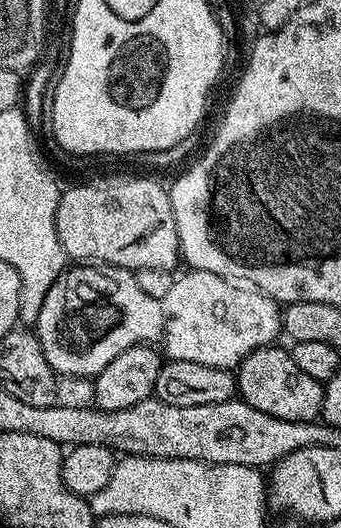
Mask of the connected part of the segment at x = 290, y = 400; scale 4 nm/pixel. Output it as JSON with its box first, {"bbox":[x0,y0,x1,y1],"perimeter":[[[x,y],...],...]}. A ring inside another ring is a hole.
{"bbox":[237,346,323,422],"perimeter":[[[268,346],[253,350],[239,363],[237,392],[242,400],[261,414],[273,414],[273,418],[285,418],[285,422],[318,421],[323,411],[323,384],[317,378],[309,378],[293,362],[286,347]]]}

